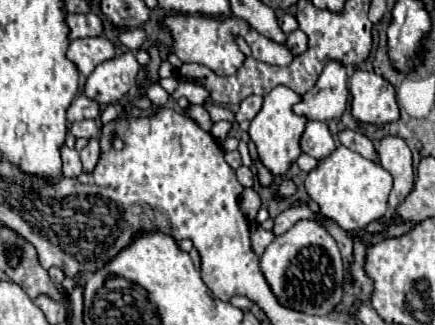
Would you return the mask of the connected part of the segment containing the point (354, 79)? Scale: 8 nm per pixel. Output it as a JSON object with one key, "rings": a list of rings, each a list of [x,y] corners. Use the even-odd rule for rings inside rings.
{"rings":[[[355,70],[349,80],[351,112],[367,124],[387,124],[399,118],[395,88],[375,72]]]}

